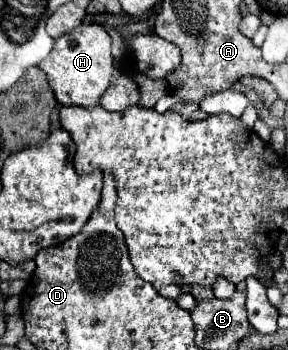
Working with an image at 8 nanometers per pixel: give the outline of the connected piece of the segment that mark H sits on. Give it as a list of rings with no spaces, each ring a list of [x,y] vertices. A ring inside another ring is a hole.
[[[79,25],[75,31],[59,37],[49,57],[39,63],[39,67],[47,73],[49,85],[61,105],[81,105],[93,109],[99,105],[101,95],[111,83],[115,61],[111,55],[111,37],[101,25]]]

